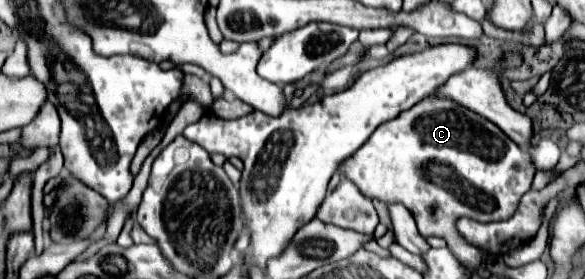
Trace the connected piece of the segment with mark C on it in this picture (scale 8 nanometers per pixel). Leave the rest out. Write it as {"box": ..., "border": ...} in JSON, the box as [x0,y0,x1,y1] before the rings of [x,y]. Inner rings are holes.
{"box":[343,96,535,246],"border":[[[429,96],[411,110],[401,112],[401,116],[381,124],[359,152],[345,160],[343,174],[353,180],[367,198],[379,198],[387,204],[403,204],[413,214],[421,236],[441,236],[447,240],[447,246],[451,246],[459,244],[455,220],[461,216],[477,222],[505,220],[513,216],[519,198],[531,188],[535,168],[529,156],[509,140],[501,128],[451,100]]]}

